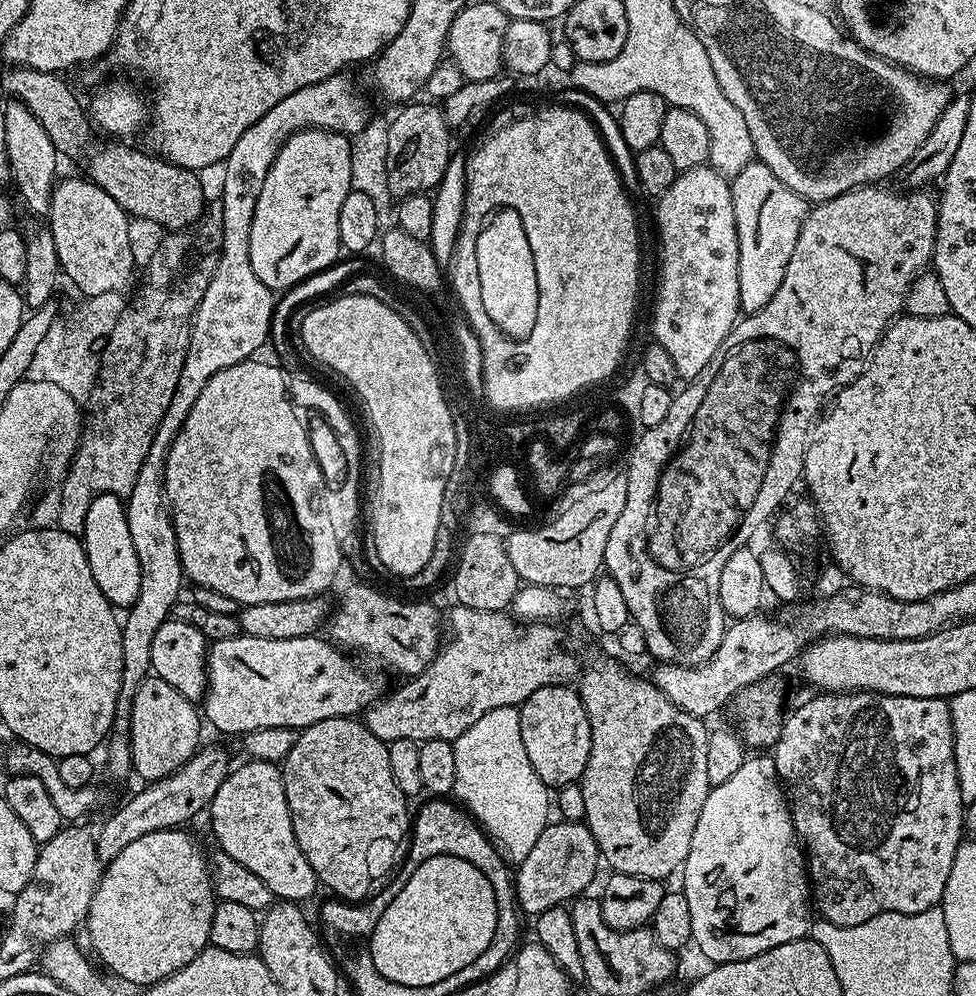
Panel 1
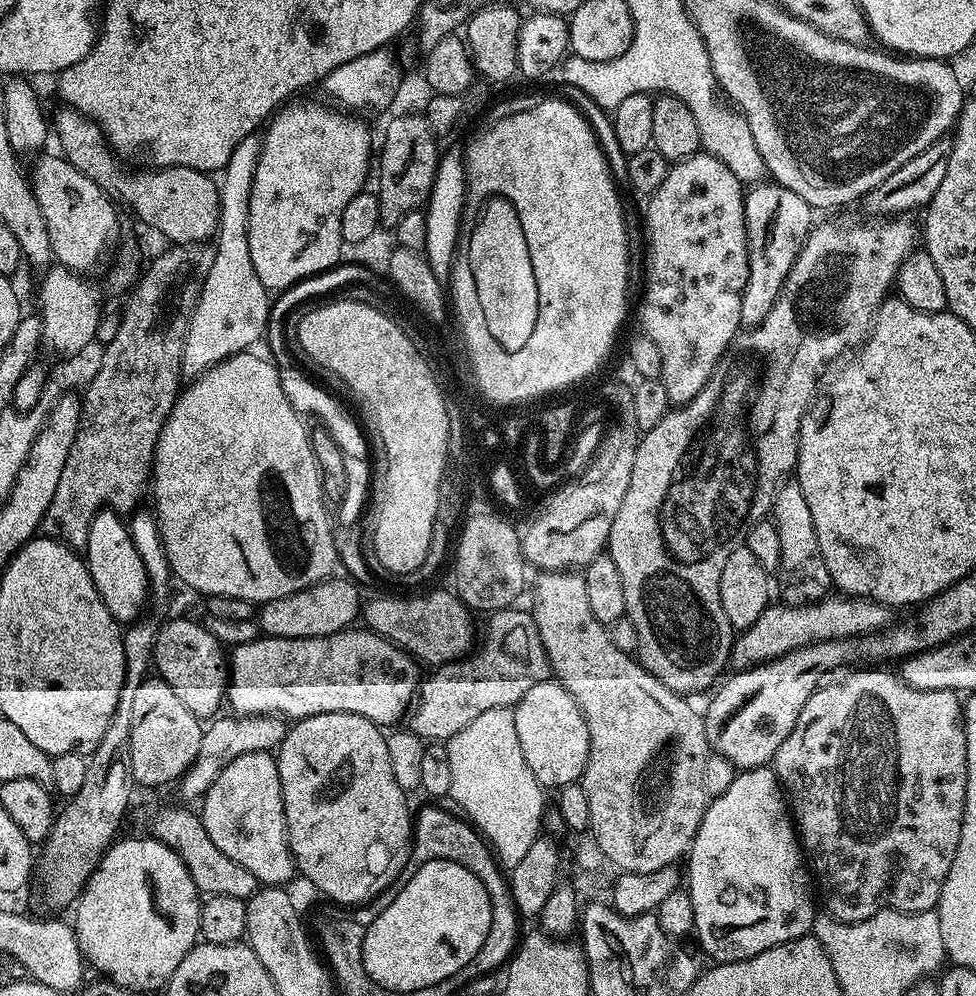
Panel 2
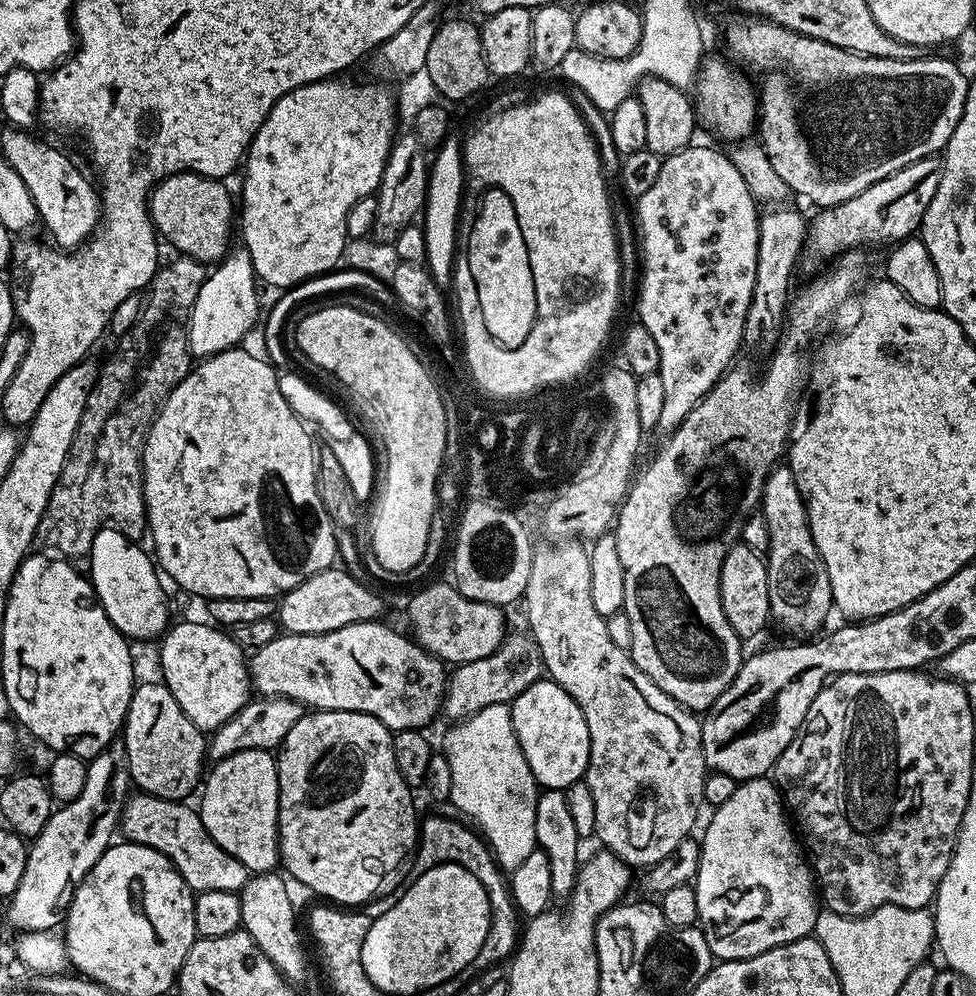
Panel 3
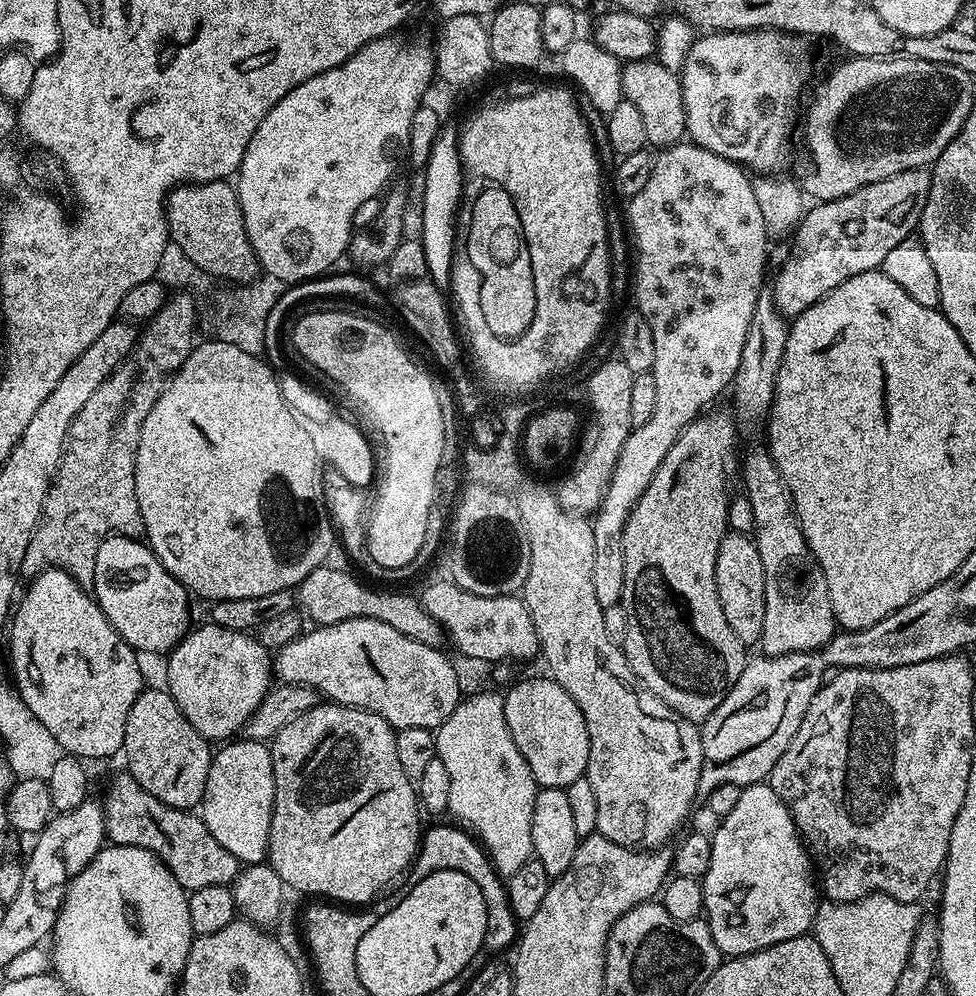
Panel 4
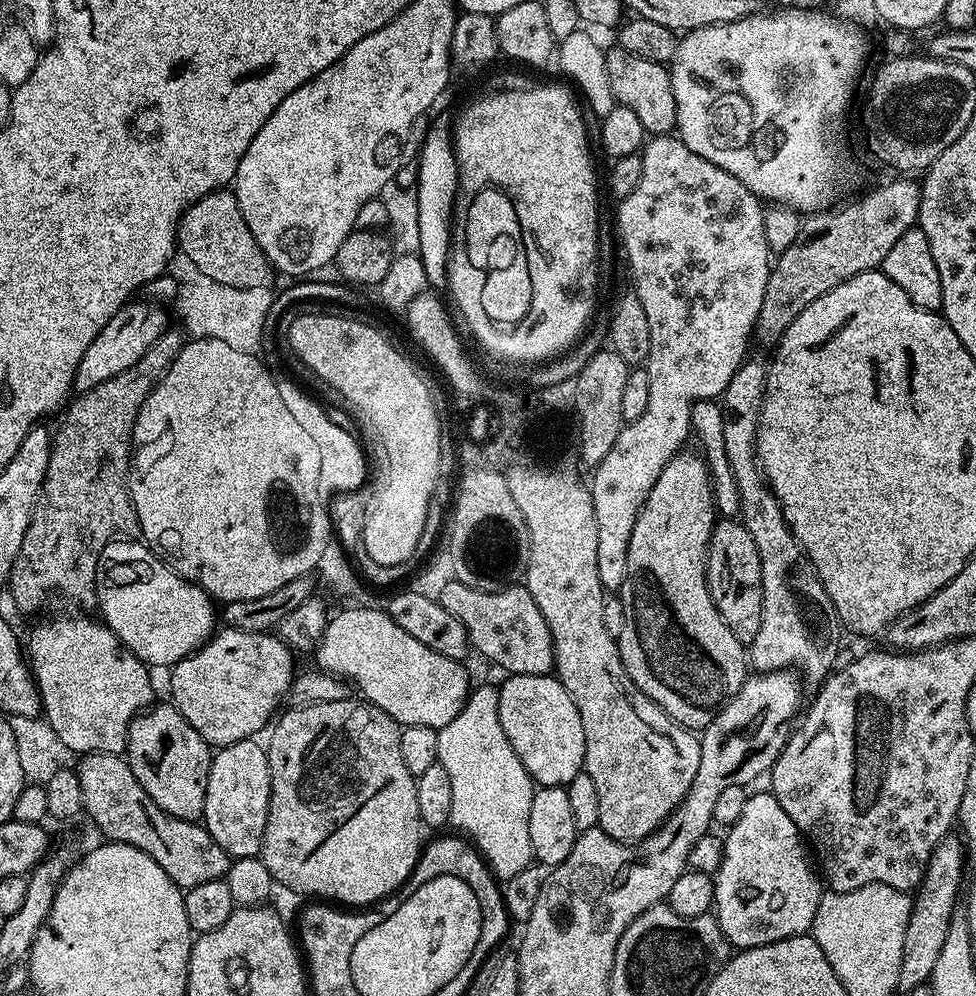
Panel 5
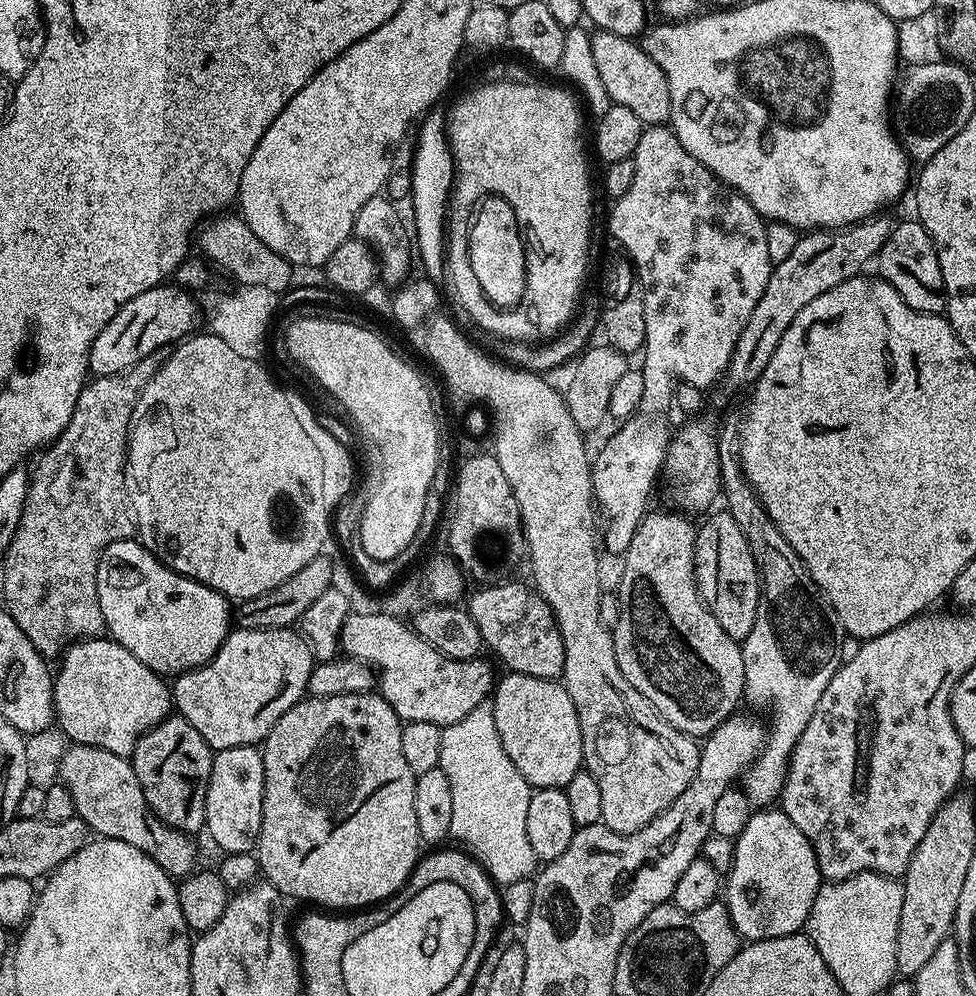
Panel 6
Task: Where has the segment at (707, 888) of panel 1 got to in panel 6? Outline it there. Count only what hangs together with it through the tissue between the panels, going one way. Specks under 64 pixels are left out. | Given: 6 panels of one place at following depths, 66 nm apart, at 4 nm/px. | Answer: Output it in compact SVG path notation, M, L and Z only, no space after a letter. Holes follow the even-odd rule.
M768 806L763 810L753 811L750 822L746 822L746 830L742 830L742 834L737 836L734 841L732 868L726 873L726 883L722 888L722 900L723 903L728 905L728 913L734 922L736 932L739 934L741 941L751 942L754 940L794 936L807 925L810 906L814 906L814 898L818 894L821 883L822 877L820 875L820 867L816 861L816 851L812 849L812 843L808 841L806 834L802 834L802 830L798 830L798 826L794 826L794 822L790 822L790 818L779 807Z

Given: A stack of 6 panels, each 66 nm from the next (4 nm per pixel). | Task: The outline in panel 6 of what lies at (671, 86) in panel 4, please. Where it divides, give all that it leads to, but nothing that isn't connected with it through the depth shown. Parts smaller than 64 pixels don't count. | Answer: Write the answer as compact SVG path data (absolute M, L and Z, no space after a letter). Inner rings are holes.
M597 31L595 35L591 37L594 70L598 70L598 78L606 89L609 101L632 110L646 126L667 123L671 119L672 103L669 83L658 62L640 49L635 39L602 31Z

